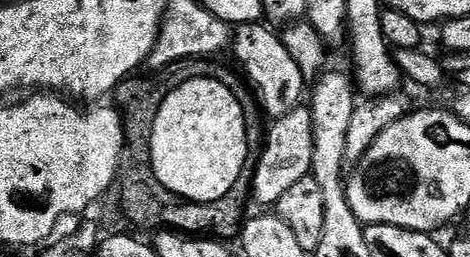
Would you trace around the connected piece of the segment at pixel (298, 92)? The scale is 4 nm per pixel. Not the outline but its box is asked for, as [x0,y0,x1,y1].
[233,23,305,119]

